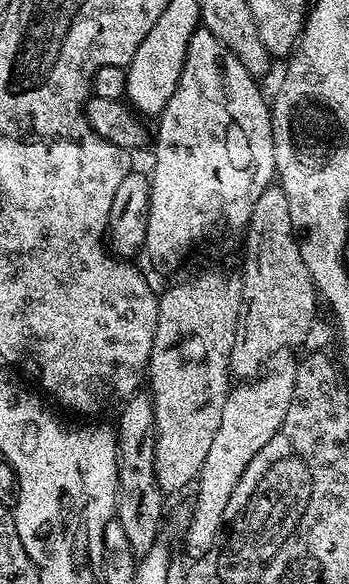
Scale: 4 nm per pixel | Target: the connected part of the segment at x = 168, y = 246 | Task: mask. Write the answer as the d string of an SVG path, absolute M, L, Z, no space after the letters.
M204 29L197 30L191 42L189 42L189 53L185 59L185 71L181 75L181 80L177 86L177 92L167 101L164 111L161 112L157 123L157 164L151 170L151 186L149 188L149 216L147 217L147 237L145 238L144 254L149 254L149 259L157 267L177 267L181 263L181 258L188 251L197 251L202 247L209 251L233 251L238 250L243 236L249 225L249 218L255 209L255 201L259 201L259 193L267 189L275 179L275 157L273 156L273 121L271 118L271 107L261 95L248 95L245 91L237 91L234 95L229 95L225 88L225 75L221 72L222 48L217 39L210 31Z

